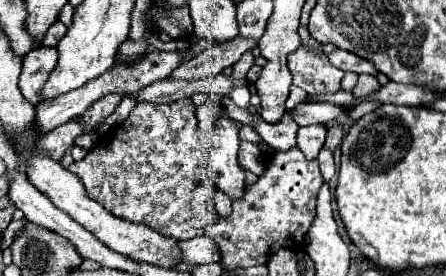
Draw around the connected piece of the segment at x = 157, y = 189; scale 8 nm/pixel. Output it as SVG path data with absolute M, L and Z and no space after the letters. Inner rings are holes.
M176 100L174 104L136 104L122 124L110 128L86 158L72 162L68 170L82 180L88 198L100 202L118 218L146 224L180 242L200 236L218 220L218 212L214 204L214 182L206 172L210 166L210 144L198 134L194 110L192 100Z

